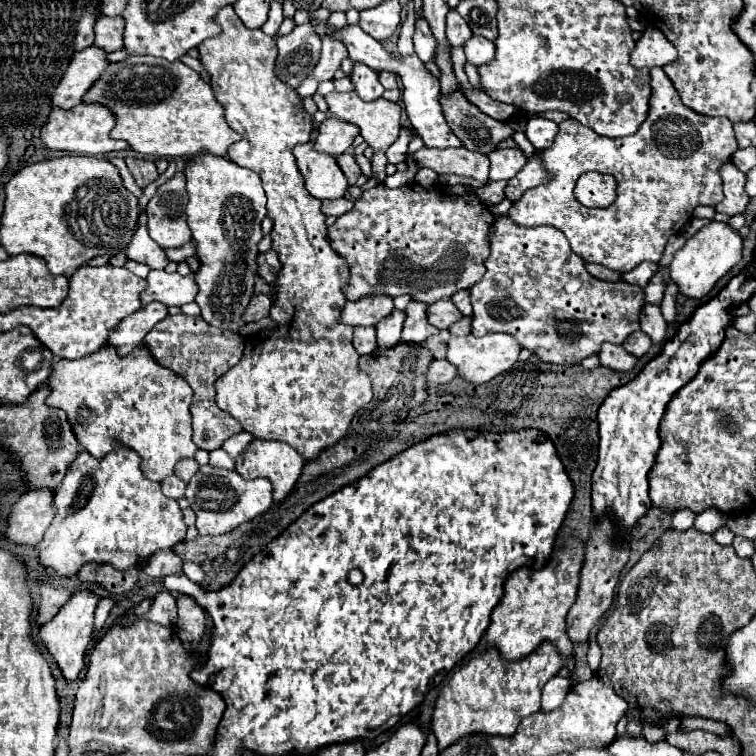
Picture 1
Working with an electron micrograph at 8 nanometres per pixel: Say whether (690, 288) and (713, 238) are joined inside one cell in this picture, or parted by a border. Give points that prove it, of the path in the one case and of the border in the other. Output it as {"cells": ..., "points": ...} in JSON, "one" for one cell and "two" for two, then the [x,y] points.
{"cells":"one","points":[[697,286]]}

